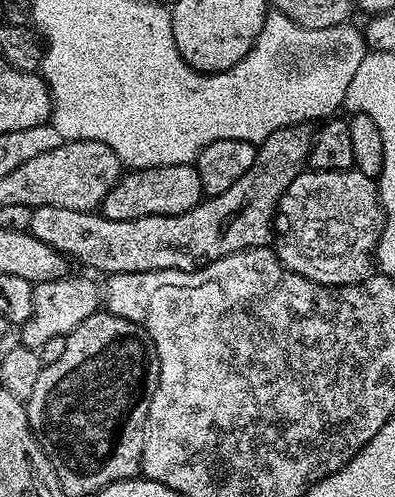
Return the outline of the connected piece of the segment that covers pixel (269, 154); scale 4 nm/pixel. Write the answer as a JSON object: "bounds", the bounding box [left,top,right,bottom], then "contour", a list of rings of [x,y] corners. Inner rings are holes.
{"bounds":[29,124,310,276],"contour":[[[303,124],[282,127],[272,132],[263,142],[257,144],[256,160],[252,160],[252,168],[248,168],[248,172],[244,172],[244,176],[240,176],[240,180],[236,180],[236,184],[232,184],[228,192],[203,197],[198,205],[183,214],[144,216],[136,220],[108,220],[101,213],[89,210],[35,206],[32,209],[29,233],[35,234],[37,238],[44,240],[44,244],[56,248],[61,254],[74,260],[79,258],[84,265],[99,270],[102,276],[153,270],[196,270],[199,266],[206,266],[241,250],[250,250],[254,246],[270,246],[278,202],[284,196],[288,184],[292,184],[292,180],[296,180],[296,176],[302,173],[310,157],[310,128]]]}

